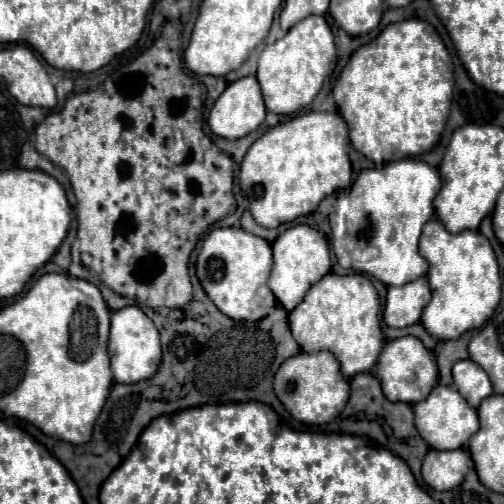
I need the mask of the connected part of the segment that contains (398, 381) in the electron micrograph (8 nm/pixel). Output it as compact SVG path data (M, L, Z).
M404 336L398 340L386 342L380 358L378 358L378 378L382 382L384 396L390 402L406 402L416 404L428 396L428 392L438 382L438 366L434 354L424 348L424 344L416 336Z

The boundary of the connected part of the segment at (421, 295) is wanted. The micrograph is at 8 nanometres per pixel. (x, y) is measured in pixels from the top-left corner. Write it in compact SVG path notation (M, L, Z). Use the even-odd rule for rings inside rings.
M426 276L402 286L388 286L384 322L394 328L416 324L420 320L424 304L428 304L430 298L432 294Z

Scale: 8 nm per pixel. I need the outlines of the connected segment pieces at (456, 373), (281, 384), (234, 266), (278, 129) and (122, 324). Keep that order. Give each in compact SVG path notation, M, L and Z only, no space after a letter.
M460 360L452 366L454 386L468 400L472 408L478 408L484 398L492 394L492 384L488 374L472 360Z
M320 350L314 354L300 352L284 360L274 376L272 388L294 420L316 426L334 420L344 410L344 404L348 402L350 394L350 384L340 374L340 364L336 364L336 358L328 350Z
M214 228L202 242L196 258L196 276L216 304L216 308L232 320L262 320L276 298L268 288L268 276L272 270L270 244L242 228Z
M308 112L280 122L260 136L240 166L240 188L250 202L254 220L264 228L278 228L298 216L312 214L336 190L350 186L348 126L338 112Z
M126 306L122 310L112 312L108 350L110 350L114 380L120 384L136 384L136 382L152 378L162 360L160 334L154 322L138 306Z

